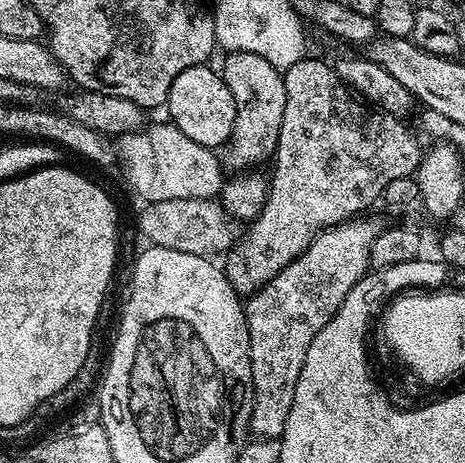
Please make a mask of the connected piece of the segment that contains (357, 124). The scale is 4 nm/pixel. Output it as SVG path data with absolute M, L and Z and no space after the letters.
M304 56L297 64L293 64L293 68L282 71L283 83L285 84L285 116L281 116L281 132L279 133L279 143L273 155L273 163L275 162L274 174L269 180L269 191L267 200L261 212L255 217L254 222L250 223L242 231L241 237L236 245L227 251L221 262L221 269L226 274L227 279L233 284L240 296L250 296L258 292L269 280L273 280L273 276L277 276L277 272L281 272L292 262L297 256L301 256L311 246L311 241L324 230L340 226L341 223L354 219L362 212L366 206L371 206L374 202L378 203L382 199L385 192L385 184L389 184L389 180L401 180L409 178L415 174L419 167L421 159L421 149L419 150L419 142L407 130L395 130L392 115L382 112L372 112L358 97L349 93L349 88L335 74L334 65L322 62L319 58L311 58L312 56Z

